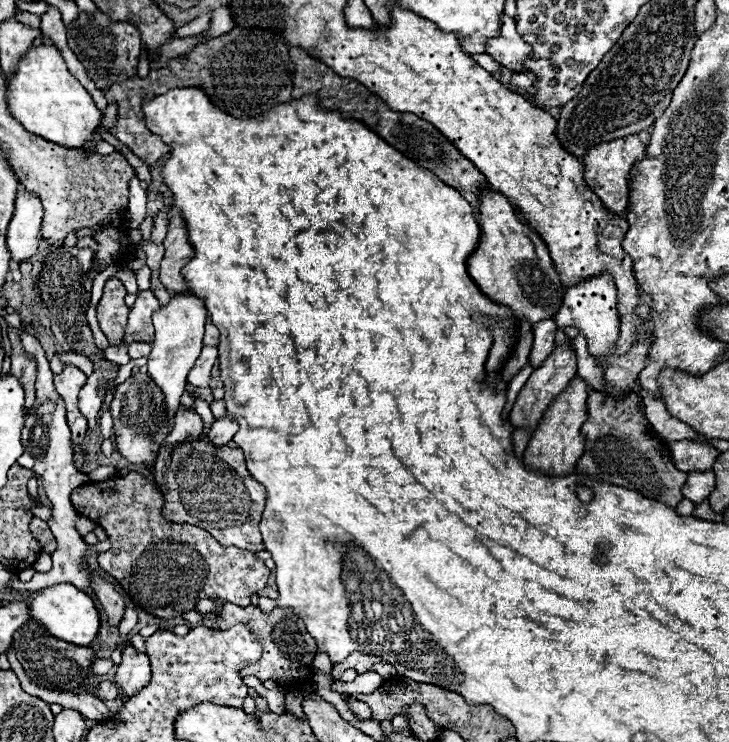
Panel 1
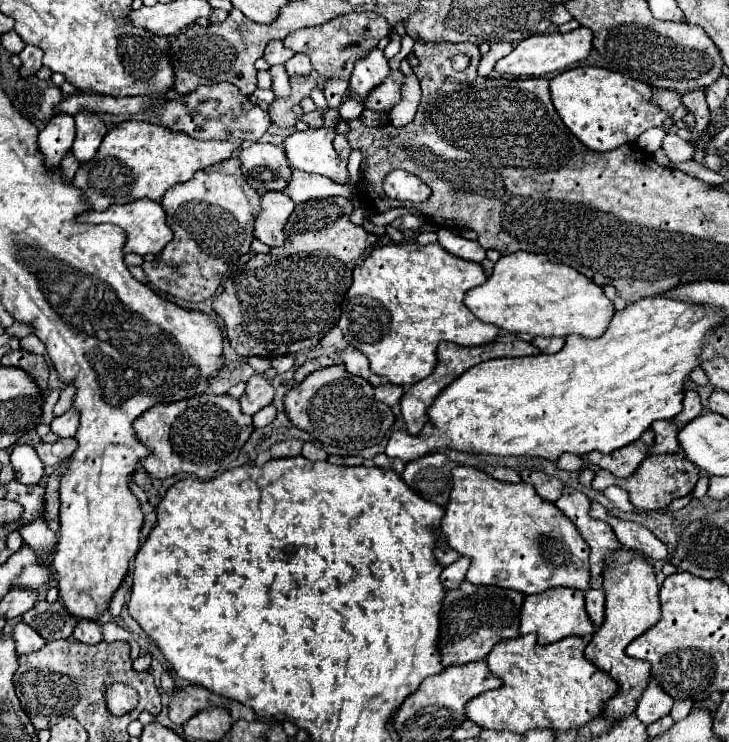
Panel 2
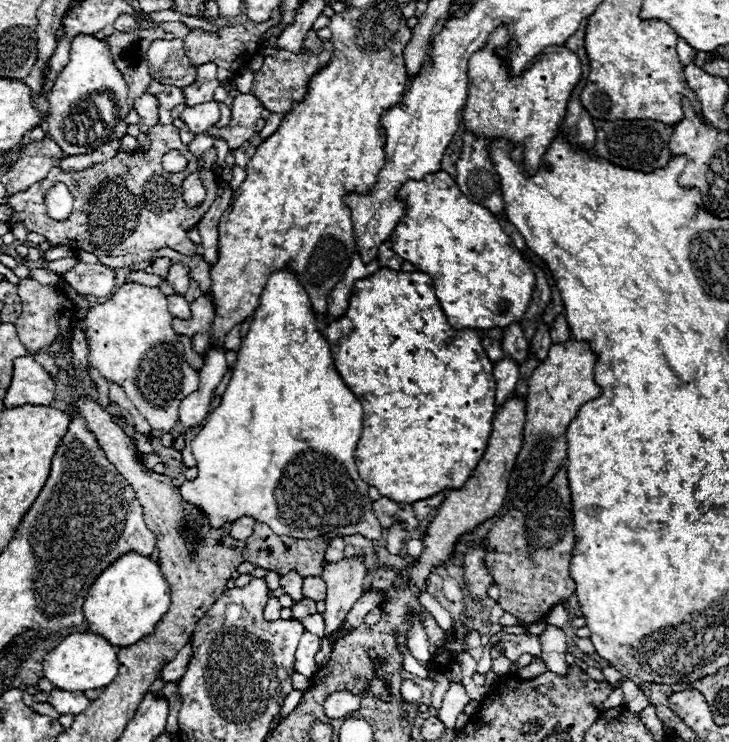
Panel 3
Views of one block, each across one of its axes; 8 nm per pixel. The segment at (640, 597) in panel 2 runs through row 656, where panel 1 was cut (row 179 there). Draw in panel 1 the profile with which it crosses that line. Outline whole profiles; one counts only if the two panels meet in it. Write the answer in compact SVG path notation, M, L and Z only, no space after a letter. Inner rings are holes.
M624 136L620 140L610 140L604 144L592 146L584 154L584 164L586 164L586 182L588 186L600 196L606 208L610 208L616 214L626 214L630 206L630 174L632 174L632 164L644 158L646 146L638 140L638 136Z

